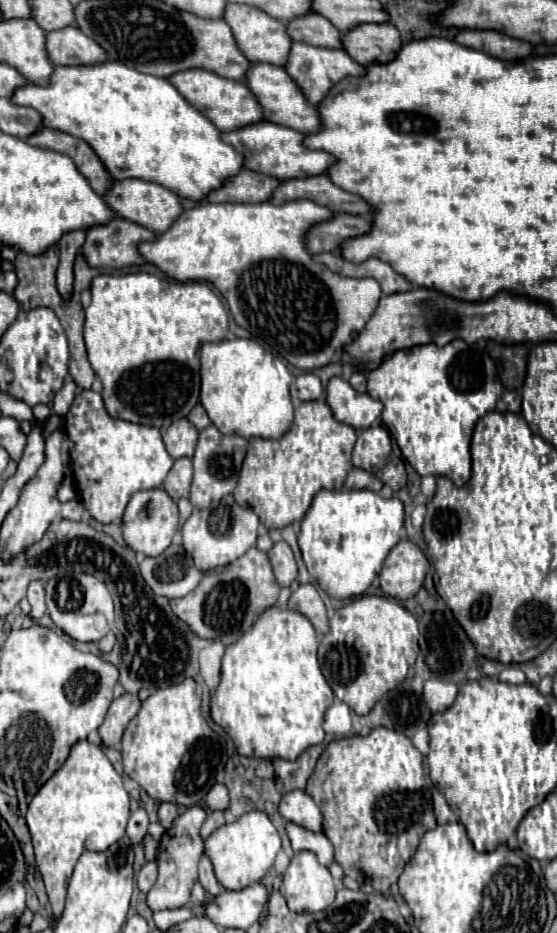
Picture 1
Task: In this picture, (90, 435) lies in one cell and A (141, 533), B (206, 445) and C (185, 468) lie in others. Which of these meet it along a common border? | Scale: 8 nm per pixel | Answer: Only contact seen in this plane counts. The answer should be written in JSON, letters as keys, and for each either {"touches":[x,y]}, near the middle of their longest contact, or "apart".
{"A":{"touches":[135,493]},"B":"apart","C":{"touches":[167,473]}}

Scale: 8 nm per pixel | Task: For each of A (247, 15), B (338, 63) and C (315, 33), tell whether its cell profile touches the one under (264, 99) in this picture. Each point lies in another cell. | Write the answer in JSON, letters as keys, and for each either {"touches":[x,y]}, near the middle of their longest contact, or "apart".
{"A":{"touches":[268,63]},"B":{"touches":[300,87]},"C":"apart"}

